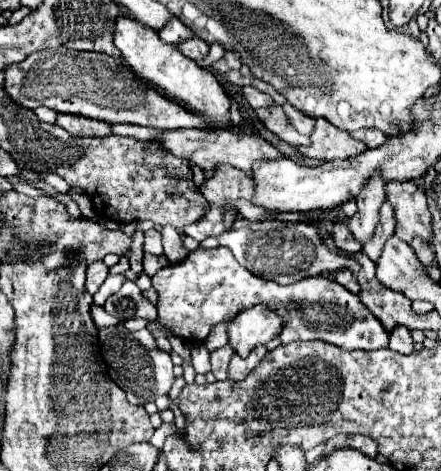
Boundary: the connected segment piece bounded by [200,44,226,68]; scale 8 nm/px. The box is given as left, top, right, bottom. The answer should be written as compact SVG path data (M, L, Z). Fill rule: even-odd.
M212 44L212 46L210 46L208 56L206 56L206 58L200 62L200 66L202 66L202 68L210 68L210 66L212 66L216 60L220 60L220 58L224 56L224 52L226 52L226 50L224 50L220 44Z

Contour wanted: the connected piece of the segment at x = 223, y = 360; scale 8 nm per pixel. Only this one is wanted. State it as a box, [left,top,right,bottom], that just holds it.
[210,344,234,380]

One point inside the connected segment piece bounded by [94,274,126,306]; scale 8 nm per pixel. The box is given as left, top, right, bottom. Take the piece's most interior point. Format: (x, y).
(112, 284)

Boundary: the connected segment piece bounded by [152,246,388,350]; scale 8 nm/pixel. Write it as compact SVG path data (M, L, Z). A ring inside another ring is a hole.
M198 248L190 252L182 262L164 266L158 270L156 276L152 276L152 286L160 294L158 300L158 322L168 328L174 336L182 340L192 340L192 342L204 342L210 328L218 322L230 322L234 316L244 312L246 308L252 308L254 304L266 304L272 312L278 312L282 316L282 344L290 344L296 340L324 340L328 344L334 344L342 350L378 350L388 346L388 334L384 332L382 324L378 324L376 316L370 316L370 310L362 304L360 296L348 292L342 288L334 276L310 276L304 280L298 280L294 286L280 286L270 280L262 280L248 272L244 266L236 262L232 252L228 248L214 248L214 250L204 250Z

